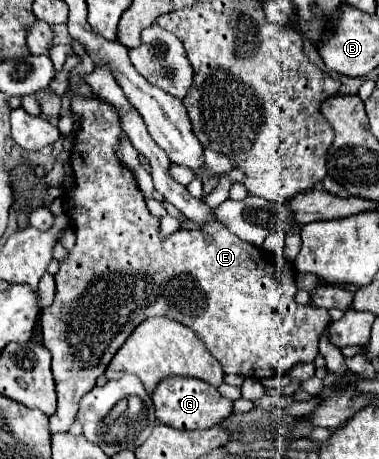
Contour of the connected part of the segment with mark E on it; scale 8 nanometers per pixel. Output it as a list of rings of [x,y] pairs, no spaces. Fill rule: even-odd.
[[[72,97],[72,113],[82,117],[82,125],[70,153],[76,189],[70,191],[70,195],[64,195],[64,203],[76,227],[76,245],[60,263],[60,271],[54,277],[54,303],[40,313],[40,329],[44,347],[52,353],[52,373],[58,395],[58,409],[50,415],[50,433],[54,435],[70,429],[80,397],[94,387],[96,379],[104,373],[106,365],[134,327],[148,317],[168,315],[170,319],[190,327],[210,355],[218,359],[224,373],[268,379],[286,375],[296,363],[314,361],[318,355],[318,339],[328,327],[330,315],[324,309],[312,305],[304,307],[294,301],[294,267],[290,267],[282,257],[278,257],[276,263],[276,257],[270,251],[262,249],[260,253],[260,249],[240,241],[240,237],[230,233],[222,223],[212,223],[194,231],[178,229],[174,235],[160,241],[158,217],[150,215],[142,193],[136,189],[134,175],[126,171],[116,155],[118,143],[126,137],[120,129],[118,113],[96,97]]]

